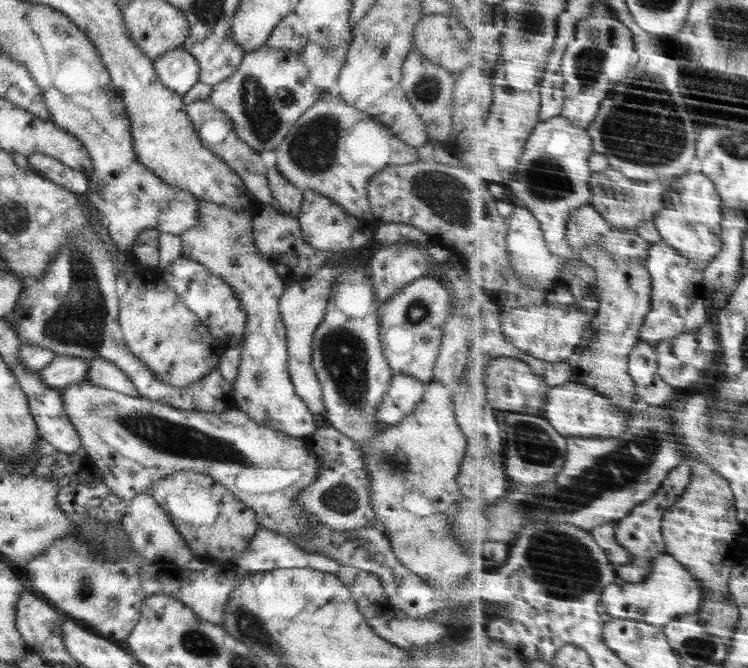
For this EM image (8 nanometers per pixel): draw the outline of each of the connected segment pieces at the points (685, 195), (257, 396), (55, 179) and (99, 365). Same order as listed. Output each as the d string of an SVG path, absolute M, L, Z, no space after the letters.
M702 171L682 176L674 184L673 190L666 193L666 205L667 208L657 214L654 222L664 240L678 248L686 258L708 264L724 250L722 209L726 205L712 178Z
M196 199L199 202L201 223L198 228L190 228L180 235L181 253L206 266L206 269L210 269L218 277L224 278L235 290L242 309L248 313L238 375L232 391L235 408L248 414L259 426L279 430L293 437L308 437L314 434L319 424L317 417L294 390L288 372L285 326L279 310L280 295L283 294L285 283L254 244L254 214Z
M37 152L26 156L26 158L33 166L34 172L52 183L79 195L89 190L89 178L83 173L78 173L78 170L73 170L62 162L44 154L37 154Z
M102 357L88 359L86 378L93 385L101 386L108 390L114 390L132 396L140 396L138 390L136 390L136 386L126 376L126 373L120 370L114 363Z

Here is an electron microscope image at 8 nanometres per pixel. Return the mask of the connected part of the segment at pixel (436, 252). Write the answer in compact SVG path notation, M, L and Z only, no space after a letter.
M432 240L424 246L410 244L410 242L387 243L386 248L379 249L370 260L371 282L376 294L378 308L382 308L394 294L398 294L398 291L410 282L415 282L418 278L427 276L432 270L430 260L438 260L438 262L444 263L450 256L453 256L453 254L449 250Z

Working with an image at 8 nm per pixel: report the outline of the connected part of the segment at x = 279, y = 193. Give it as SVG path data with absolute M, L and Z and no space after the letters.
M276 165L267 170L267 178L270 196L274 197L274 208L296 218L302 205L303 192L293 186L292 182L288 182Z

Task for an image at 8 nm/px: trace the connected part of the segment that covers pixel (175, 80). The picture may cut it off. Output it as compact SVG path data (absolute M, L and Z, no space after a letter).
M184 48L165 52L153 65L160 81L181 97L198 82L198 61Z

